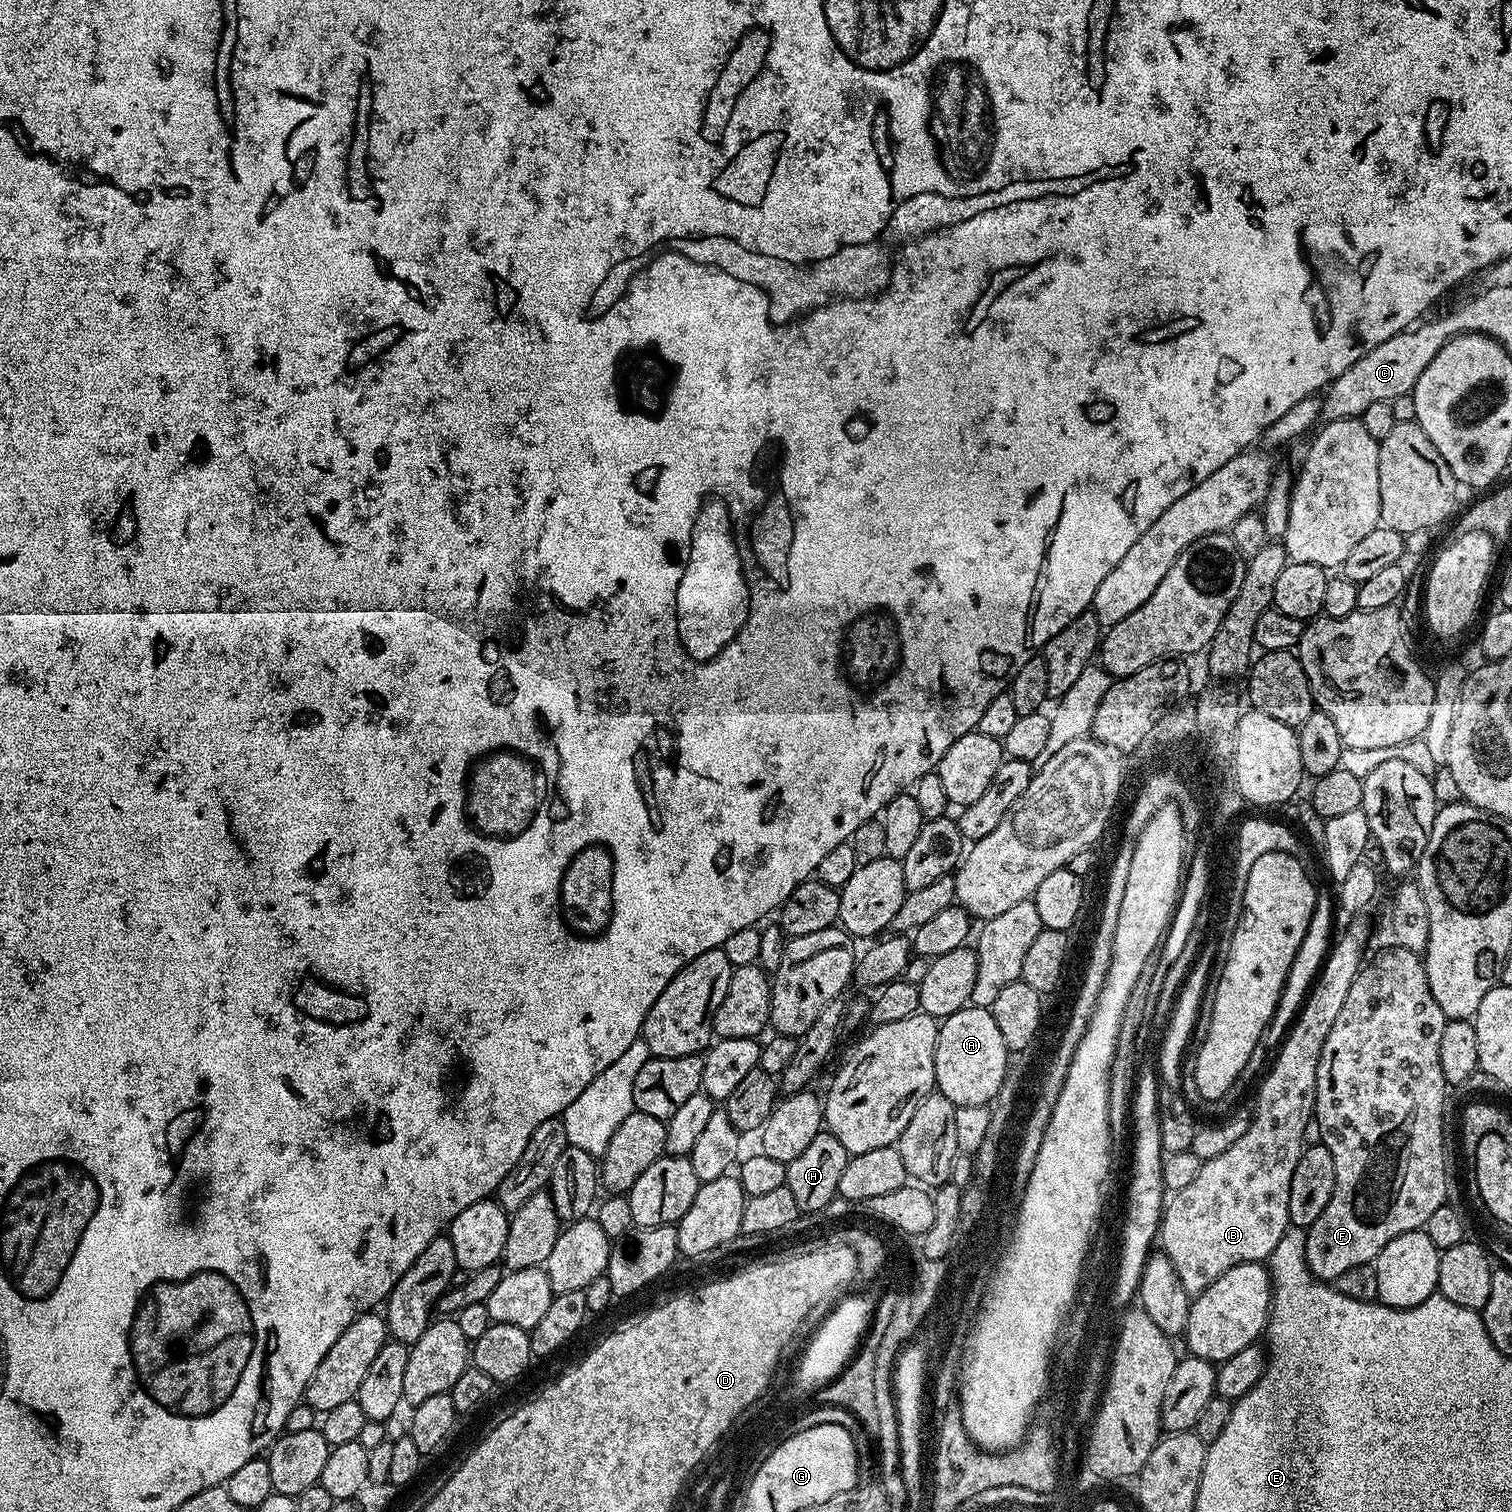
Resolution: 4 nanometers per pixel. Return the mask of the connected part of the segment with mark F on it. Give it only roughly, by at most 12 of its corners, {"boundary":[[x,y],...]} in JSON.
{"boundary":[[1424,961],[1361,967],[1316,1071],[1335,1282],[1449,1203]]}

